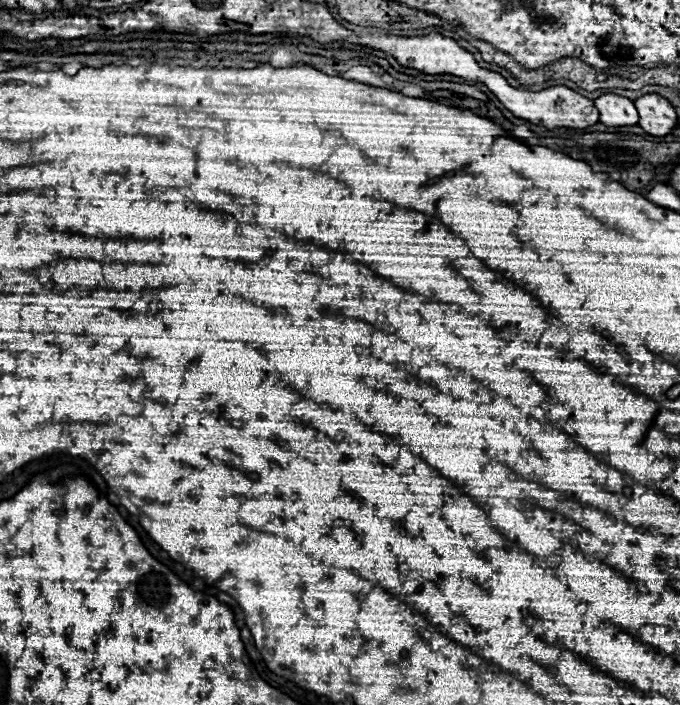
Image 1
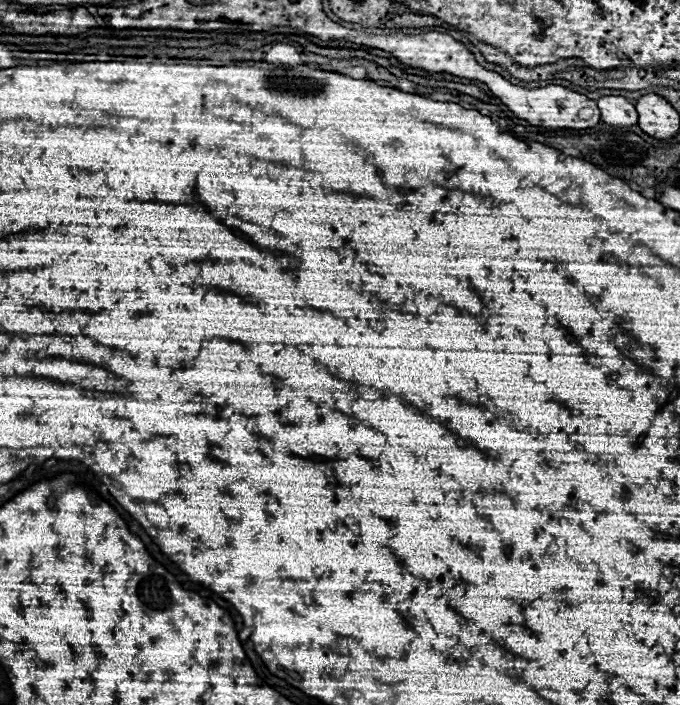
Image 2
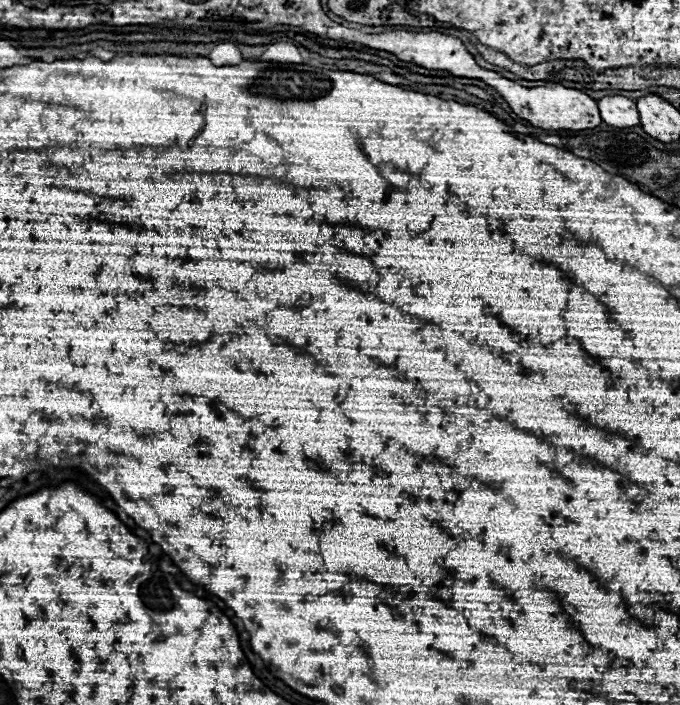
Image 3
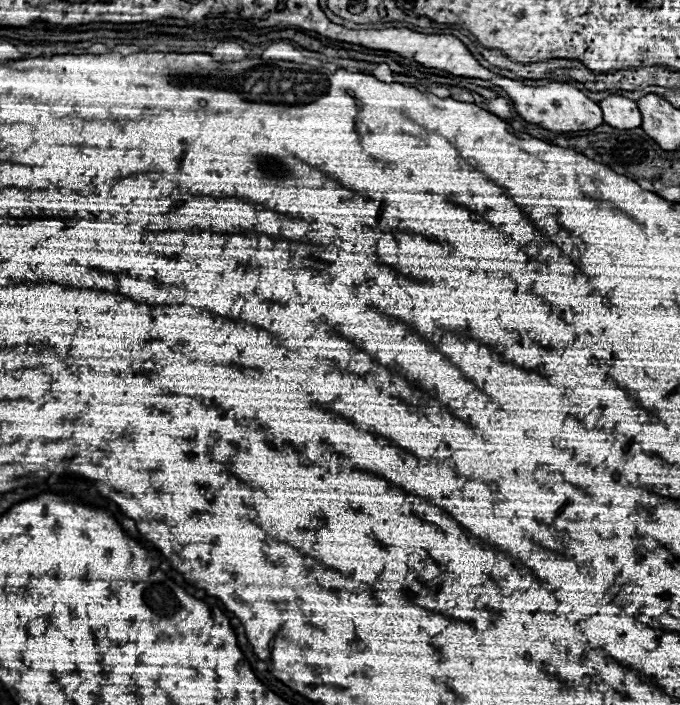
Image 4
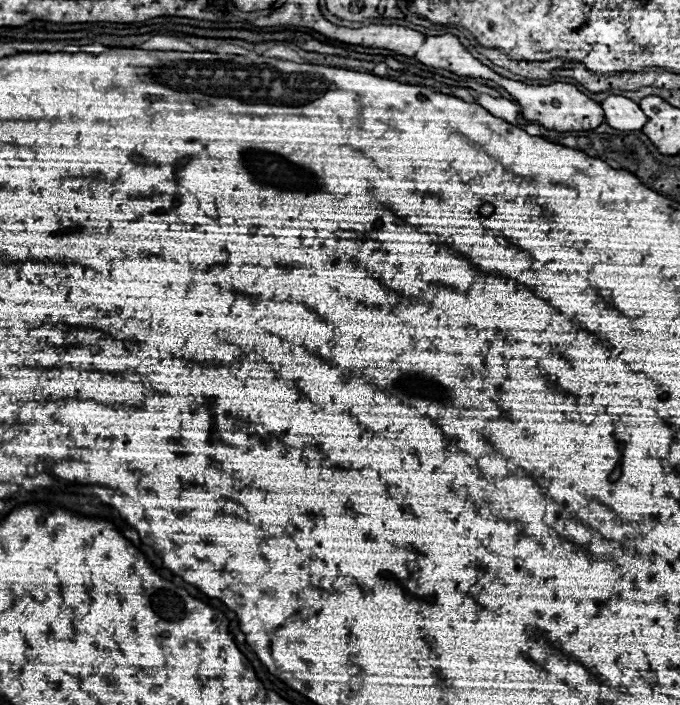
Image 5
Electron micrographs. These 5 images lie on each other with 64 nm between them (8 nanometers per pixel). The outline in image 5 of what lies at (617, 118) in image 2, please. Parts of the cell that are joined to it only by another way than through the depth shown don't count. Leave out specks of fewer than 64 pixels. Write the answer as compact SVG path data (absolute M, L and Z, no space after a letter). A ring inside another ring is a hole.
M608 96L602 102L604 114L606 114L606 122L616 128L616 130L642 130L646 124L646 116L642 114L640 106L624 96Z

